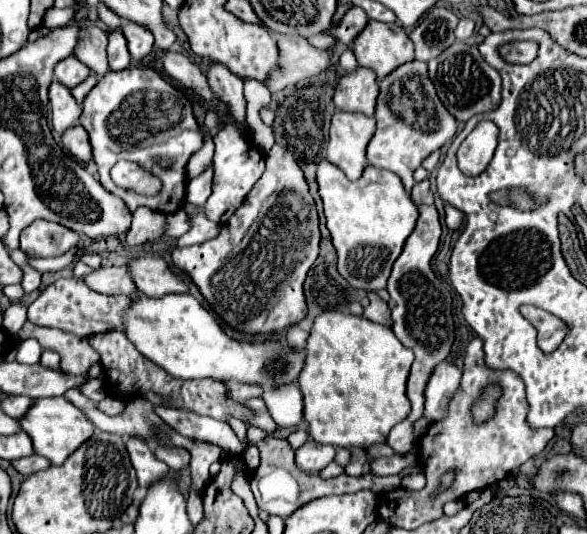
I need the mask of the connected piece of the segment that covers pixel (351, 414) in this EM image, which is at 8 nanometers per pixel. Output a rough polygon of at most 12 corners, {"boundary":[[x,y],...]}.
{"boundary":[[315,317],[297,383],[317,443],[367,449],[409,413],[389,327]]}

